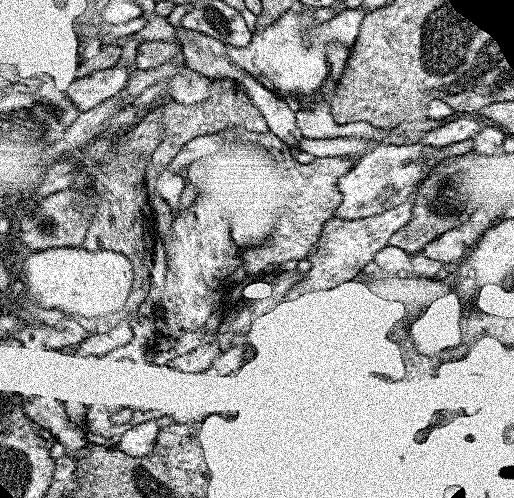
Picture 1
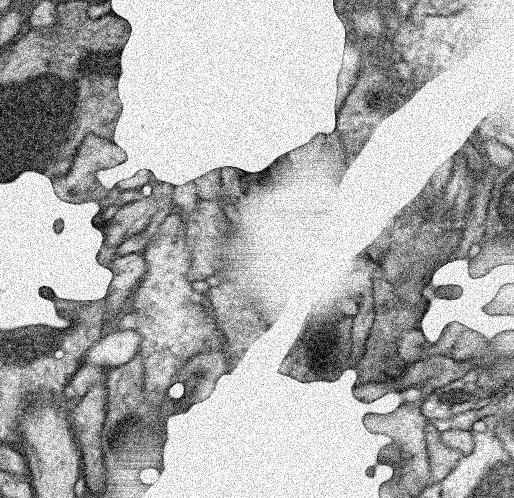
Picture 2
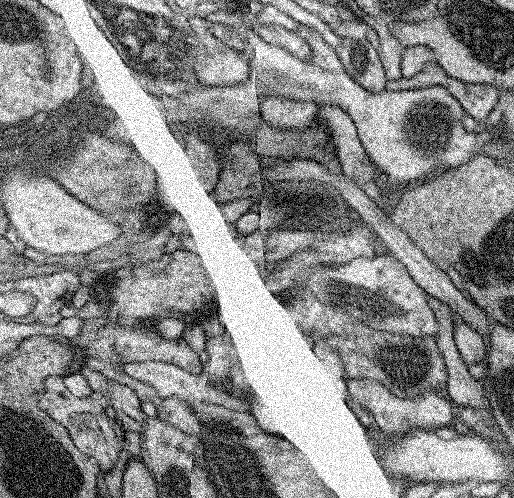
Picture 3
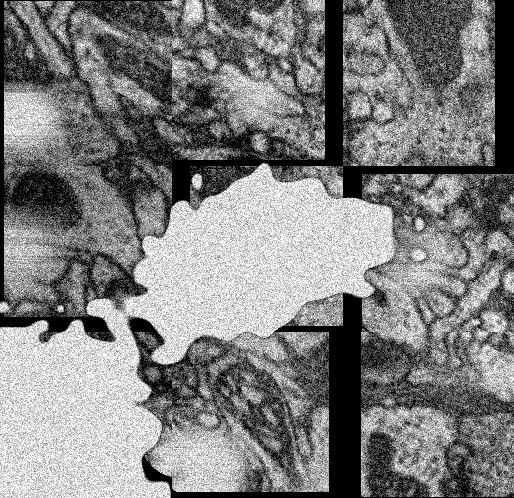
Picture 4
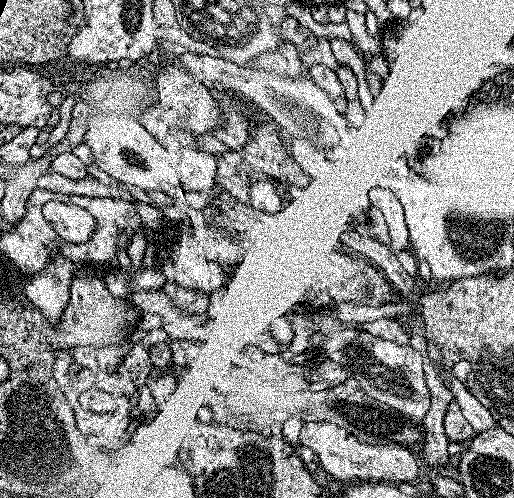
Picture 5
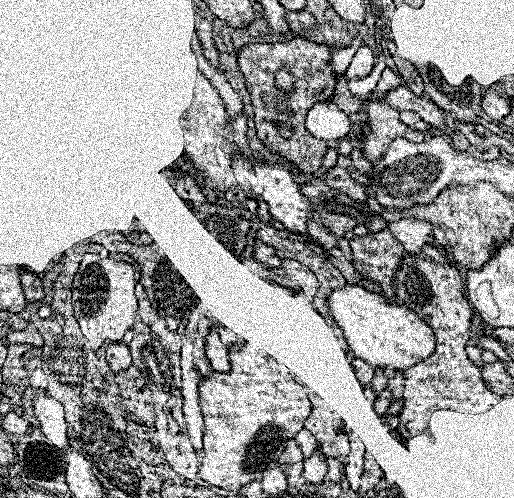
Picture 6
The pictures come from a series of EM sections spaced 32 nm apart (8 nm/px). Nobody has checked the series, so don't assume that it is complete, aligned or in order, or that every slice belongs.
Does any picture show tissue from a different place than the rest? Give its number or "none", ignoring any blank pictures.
6

